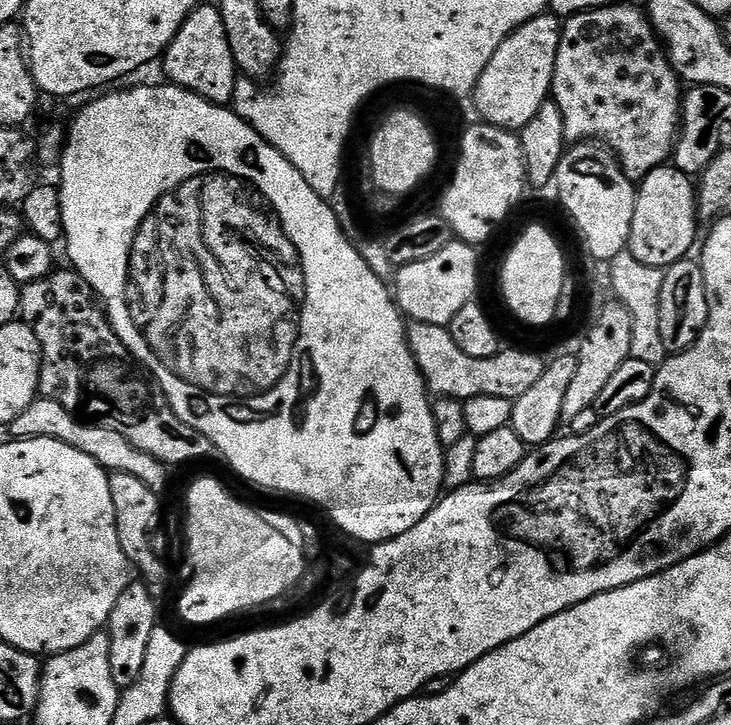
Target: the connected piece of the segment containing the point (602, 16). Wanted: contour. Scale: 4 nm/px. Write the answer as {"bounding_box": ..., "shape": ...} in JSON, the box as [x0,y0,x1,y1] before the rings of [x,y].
{"bounding_box":[550,2,682,182],"shape":[[[613,2],[605,8],[595,8],[589,12],[579,12],[567,17],[560,29],[560,45],[558,46],[558,58],[554,66],[550,99],[556,103],[558,110],[562,112],[562,118],[566,122],[565,141],[583,142],[585,140],[594,140],[608,145],[616,153],[616,158],[619,160],[621,168],[624,169],[624,172],[634,182],[643,180],[644,176],[650,174],[655,168],[667,165],[670,157],[673,155],[682,119],[682,84],[676,75],[676,71],[668,63],[667,55],[662,51],[662,41],[656,35],[654,29],[652,29],[652,24],[648,21],[643,7],[635,8],[632,4]]]}

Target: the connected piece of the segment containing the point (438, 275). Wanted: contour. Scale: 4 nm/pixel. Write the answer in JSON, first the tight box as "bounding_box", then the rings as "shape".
{"bounding_box":[394,239,480,325],"shape":[[[453,239],[452,243],[442,246],[438,254],[430,258],[422,258],[422,262],[401,264],[395,269],[396,288],[394,284],[394,299],[396,307],[409,321],[430,322],[431,324],[448,325],[462,310],[462,306],[473,303],[477,299],[476,283],[480,280],[480,260],[476,257],[477,249],[473,245],[465,244],[463,240]]]}

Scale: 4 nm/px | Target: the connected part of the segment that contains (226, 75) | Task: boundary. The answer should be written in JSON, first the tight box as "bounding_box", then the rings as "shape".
{"bounding_box":[162,3,238,104],"shape":[[[201,3],[186,18],[178,34],[168,43],[162,57],[164,72],[171,83],[179,88],[190,90],[215,104],[232,104],[232,95],[236,89],[238,69],[234,54],[230,54],[230,38],[226,38],[226,26],[222,14],[215,3]]]}

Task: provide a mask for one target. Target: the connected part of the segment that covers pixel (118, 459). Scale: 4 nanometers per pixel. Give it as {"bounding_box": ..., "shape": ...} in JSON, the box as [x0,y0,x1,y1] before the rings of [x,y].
{"bounding_box":[10,399,169,494],"shape":[[[36,399],[30,406],[26,406],[26,410],[22,410],[22,414],[18,414],[18,418],[14,418],[10,432],[18,440],[54,438],[58,442],[66,442],[66,446],[74,446],[74,450],[82,450],[82,454],[90,454],[90,458],[94,458],[94,462],[98,462],[98,466],[102,466],[109,474],[114,472],[134,474],[134,478],[146,482],[146,486],[150,486],[150,490],[158,494],[164,494],[168,488],[169,465],[146,454],[146,450],[138,450],[138,446],[126,442],[126,438],[122,438],[118,430],[110,430],[110,426],[90,424],[87,420],[79,420],[59,402]]]}

